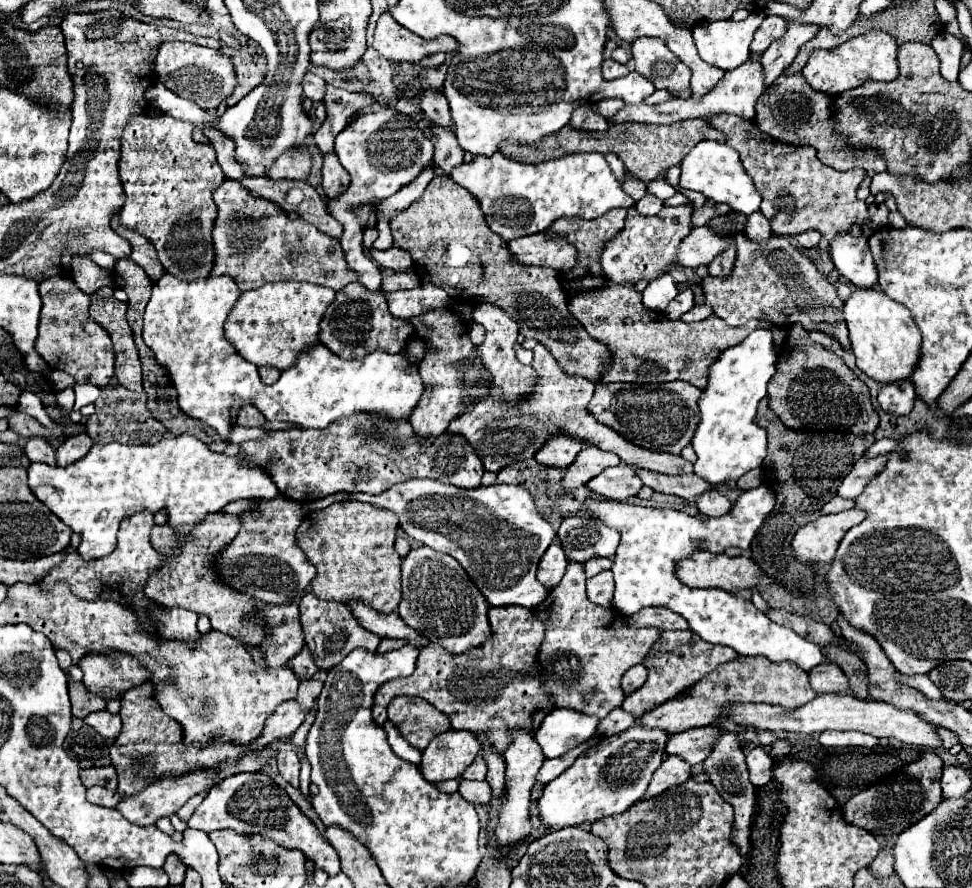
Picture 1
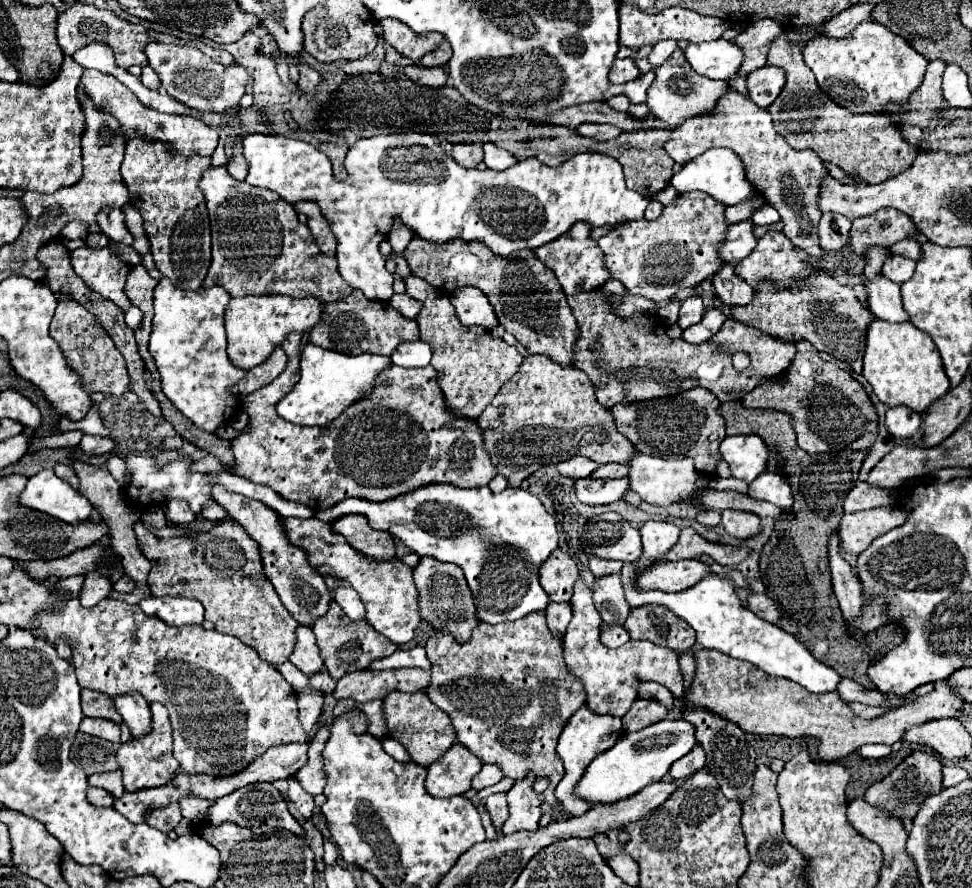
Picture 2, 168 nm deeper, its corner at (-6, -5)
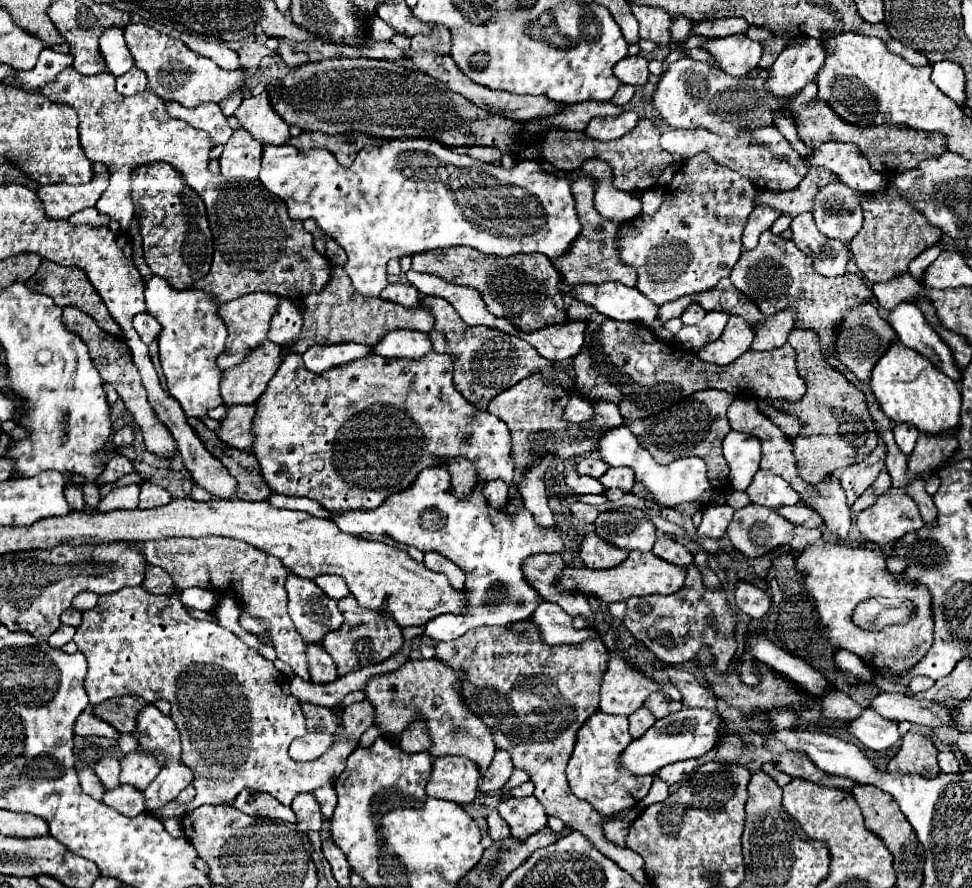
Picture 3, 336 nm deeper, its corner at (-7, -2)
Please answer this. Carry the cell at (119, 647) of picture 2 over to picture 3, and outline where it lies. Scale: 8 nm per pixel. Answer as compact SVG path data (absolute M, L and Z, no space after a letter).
M125 587L117 593L101 595L97 607L83 613L73 641L87 659L85 691L91 705L123 695L143 697L145 701L165 699L171 703L171 717L181 733L181 759L195 773L193 787L197 795L191 801L193 809L199 805L231 803L243 787L273 793L281 803L291 805L293 797L301 791L333 785L345 769L347 755L355 749L331 747L317 761L291 761L287 755L289 743L295 737L303 737L307 731L301 705L289 693L289 679L279 673L271 661L249 649L233 631L213 621L191 617L189 611L181 609L181 603L173 601L169 595L151 595L141 587Z

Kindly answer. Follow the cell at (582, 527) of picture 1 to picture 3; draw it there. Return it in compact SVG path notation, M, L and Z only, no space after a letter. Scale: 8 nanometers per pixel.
M611 509L595 519L595 533L617 549L647 553L655 541L655 527L641 509Z

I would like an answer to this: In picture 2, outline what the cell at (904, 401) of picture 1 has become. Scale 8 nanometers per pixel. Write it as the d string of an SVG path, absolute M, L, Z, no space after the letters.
M906 406L890 408L886 412L886 428L894 438L900 438L900 440L908 440L914 434L918 434L920 422L922 422L922 416L920 414L916 416L916 412L908 410Z

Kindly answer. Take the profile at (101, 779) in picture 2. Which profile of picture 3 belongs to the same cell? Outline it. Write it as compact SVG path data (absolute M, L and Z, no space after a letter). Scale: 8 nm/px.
M101 759L95 765L95 775L101 779L105 789L115 789L119 785L119 761L117 759Z

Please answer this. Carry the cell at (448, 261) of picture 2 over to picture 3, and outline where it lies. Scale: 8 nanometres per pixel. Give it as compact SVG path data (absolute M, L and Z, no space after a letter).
M473 247L431 249L425 253L415 253L411 269L437 275L455 285L475 287L481 291L487 309L497 317L509 319L521 333L533 333L537 329L567 321L563 293L559 291L559 273L551 265L549 257L541 253L497 257L485 255Z

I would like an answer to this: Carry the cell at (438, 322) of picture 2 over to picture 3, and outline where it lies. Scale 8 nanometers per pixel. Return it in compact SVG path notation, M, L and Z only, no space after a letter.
M425 295L425 297L421 297L419 305L423 309L427 309L435 319L435 327L429 333L431 343L433 343L433 351L447 353L447 355L453 357L453 367L455 367L453 383L455 383L455 389L461 391L463 397L469 403L473 403L479 411L487 411L487 403L495 395L509 389L517 381L525 379L529 373L545 371L547 381L551 381L551 361L545 361L521 337L509 335L509 333L503 333L499 329L485 327L485 325L477 325L477 327L465 325L461 321L461 317L457 315L457 311L443 297Z

